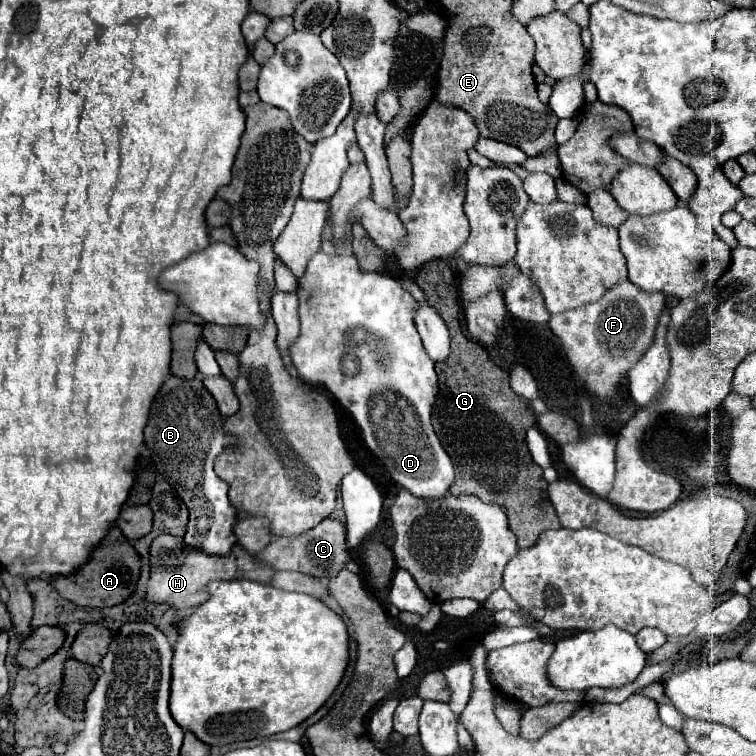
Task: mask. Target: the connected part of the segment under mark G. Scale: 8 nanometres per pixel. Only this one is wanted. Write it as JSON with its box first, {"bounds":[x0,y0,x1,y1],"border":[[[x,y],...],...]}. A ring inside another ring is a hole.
{"bounds":[414,260,560,548],"border":[[[432,260],[422,266],[414,282],[424,292],[428,304],[442,316],[452,338],[452,352],[448,360],[436,364],[440,386],[434,404],[436,414],[432,414],[434,432],[452,458],[456,470],[456,480],[450,486],[450,492],[468,492],[480,496],[480,500],[506,508],[510,530],[518,538],[518,548],[528,548],[544,530],[560,528],[552,502],[546,494],[548,482],[542,478],[542,468],[530,460],[526,446],[526,430],[536,424],[536,414],[530,408],[530,400],[518,396],[510,388],[508,372],[494,366],[478,342],[474,354],[474,342],[466,338],[458,320],[460,306],[454,270],[444,260]],[[442,280],[452,286],[446,300],[440,300],[434,294],[434,286]]]}

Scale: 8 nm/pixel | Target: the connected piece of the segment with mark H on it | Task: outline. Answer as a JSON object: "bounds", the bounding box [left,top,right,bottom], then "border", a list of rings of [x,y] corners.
{"bounds":[144,534,272,614],"border":[[[160,534],[154,538],[150,544],[150,580],[144,598],[154,604],[166,604],[182,614],[190,612],[196,608],[200,602],[206,600],[204,586],[212,580],[236,580],[236,578],[246,578],[254,582],[264,582],[268,584],[268,576],[272,576],[272,568],[262,566],[254,560],[254,556],[246,554],[244,548],[238,544],[232,546],[232,552],[228,556],[216,556],[208,554],[200,548],[186,546],[182,538],[172,536],[172,534]]]}

